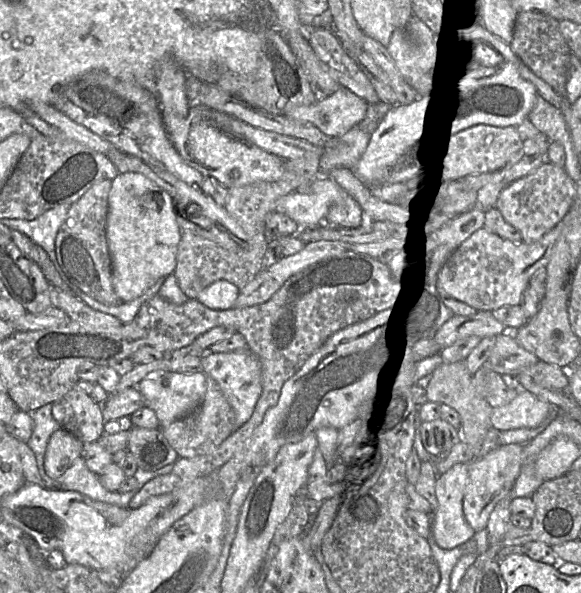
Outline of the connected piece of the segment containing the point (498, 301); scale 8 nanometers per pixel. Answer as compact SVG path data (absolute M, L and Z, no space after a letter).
M560 221L541 239L527 244L513 243L481 228L449 257L440 275L439 286L450 297L477 311L495 311L506 306L520 305L532 276L547 267L562 229L563 221Z

